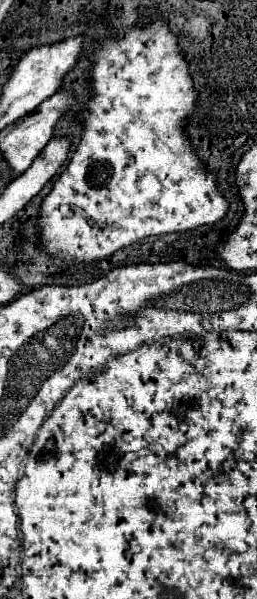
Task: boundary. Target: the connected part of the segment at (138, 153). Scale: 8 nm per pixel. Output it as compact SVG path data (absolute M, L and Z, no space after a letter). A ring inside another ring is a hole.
M164 18L154 20L148 28L138 28L138 30L130 30L126 32L122 38L112 38L110 42L102 42L100 52L96 52L92 56L94 68L90 70L92 76L92 98L86 106L86 112L82 114L84 118L84 136L82 142L78 144L70 164L66 166L66 170L60 174L60 178L54 182L52 192L44 198L42 202L42 212L40 212L40 220L38 220L38 228L40 228L40 244L44 250L48 250L52 256L58 256L62 260L74 260L74 262L90 262L90 260L100 260L110 256L112 252L116 252L118 248L124 248L128 244L134 244L146 236L154 236L154 234L168 234L168 232L184 232L190 228L198 228L202 224L214 224L218 220L224 218L228 204L222 198L222 194L216 188L216 178L214 174L208 174L206 168L200 164L200 160L196 158L190 142L186 140L184 132L182 132L182 122L194 112L194 100L196 100L196 92L192 88L192 80L188 74L188 64L182 56L182 52L178 50L178 40L172 32L168 32L168 24L164 22ZM82 212L86 214L86 218L90 218L94 224L104 226L103 228L92 226L82 216Z

